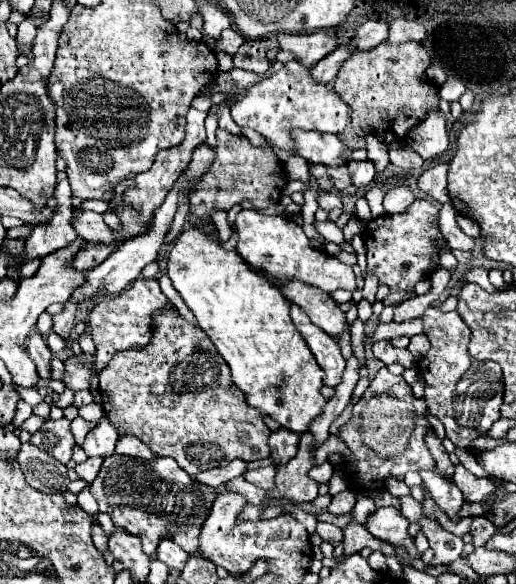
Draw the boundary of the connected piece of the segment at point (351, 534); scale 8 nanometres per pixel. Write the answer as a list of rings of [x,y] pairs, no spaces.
[[[351,520],[351,522],[343,528],[343,532],[345,532],[345,536],[343,536],[345,554],[351,554],[353,550],[361,550],[361,548],[369,546],[371,550],[381,550],[385,556],[395,556],[395,550],[393,550],[389,544],[373,538],[373,536],[371,536],[359,522],[355,522],[355,520]]]

